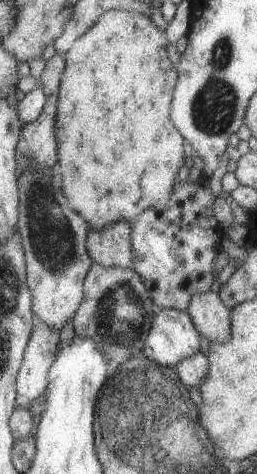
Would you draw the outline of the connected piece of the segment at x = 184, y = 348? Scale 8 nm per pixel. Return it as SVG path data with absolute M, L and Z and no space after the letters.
M159 309L146 335L143 355L166 367L175 367L201 350L202 334L188 311Z

